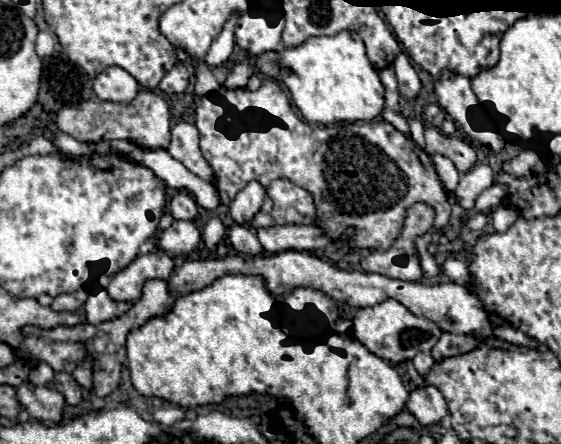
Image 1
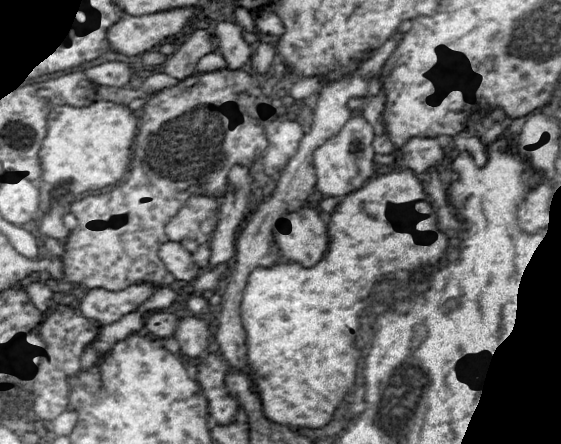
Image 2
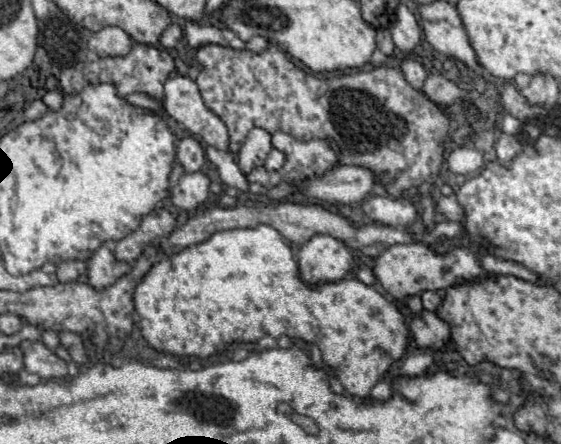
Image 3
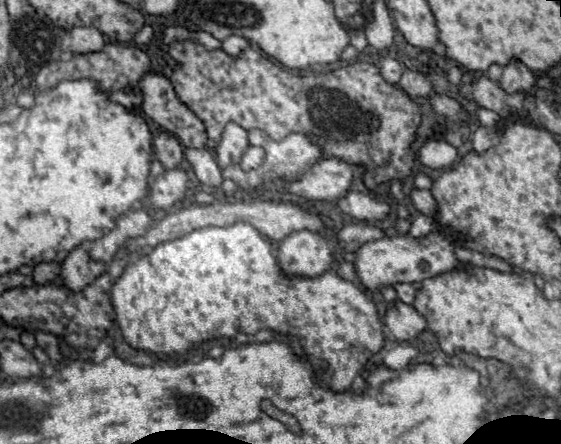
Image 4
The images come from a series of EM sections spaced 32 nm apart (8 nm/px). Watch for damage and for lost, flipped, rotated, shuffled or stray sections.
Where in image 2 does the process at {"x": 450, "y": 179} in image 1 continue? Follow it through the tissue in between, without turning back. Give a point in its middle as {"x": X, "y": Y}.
{"x": 210, "y": 62}

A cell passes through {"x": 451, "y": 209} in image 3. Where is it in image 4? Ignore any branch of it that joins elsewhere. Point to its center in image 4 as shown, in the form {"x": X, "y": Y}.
{"x": 422, "y": 200}

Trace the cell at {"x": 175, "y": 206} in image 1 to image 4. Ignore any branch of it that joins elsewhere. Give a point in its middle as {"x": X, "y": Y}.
{"x": 169, "y": 150}

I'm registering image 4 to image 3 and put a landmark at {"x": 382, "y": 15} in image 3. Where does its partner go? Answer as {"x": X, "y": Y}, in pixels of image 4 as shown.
{"x": 357, "y": 11}

